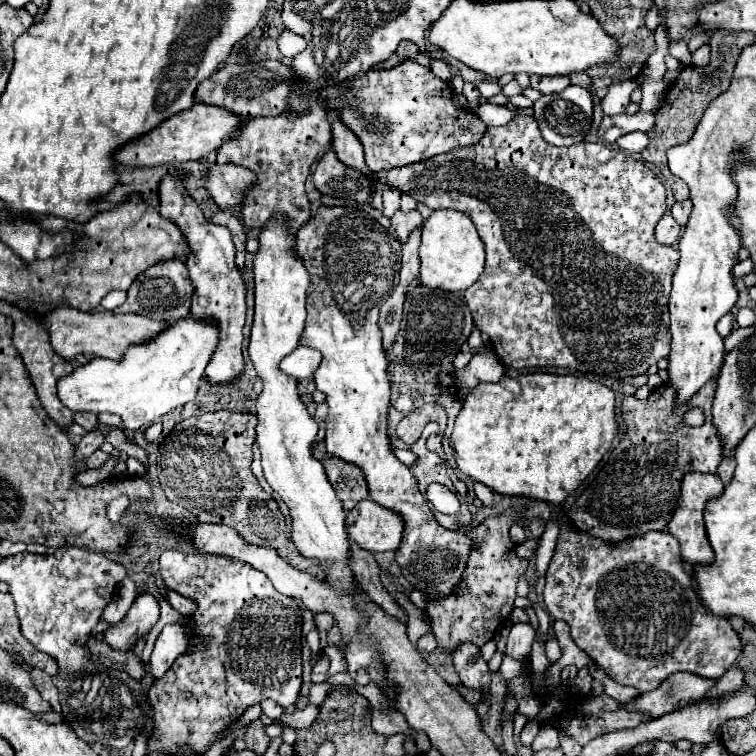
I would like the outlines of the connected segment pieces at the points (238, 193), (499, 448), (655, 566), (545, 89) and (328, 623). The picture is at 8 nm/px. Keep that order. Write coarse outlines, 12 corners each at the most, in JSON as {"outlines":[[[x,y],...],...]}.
{"outlines":[[[210,163],[204,187],[220,209],[240,215],[256,175],[232,163]],[[476,385],[450,443],[492,491],[562,503],[618,433],[614,391]],[[562,521],[546,611],[638,693],[722,677],[740,637],[668,531]],[[536,77],[530,85],[540,93],[560,93],[570,85],[568,77]],[[328,611],[314,615],[316,629],[328,631],[334,617]]]}

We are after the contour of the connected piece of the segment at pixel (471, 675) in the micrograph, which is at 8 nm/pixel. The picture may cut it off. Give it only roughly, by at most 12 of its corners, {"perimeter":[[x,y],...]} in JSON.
{"perimeter":[[476,645],[454,649],[452,663],[462,685],[490,689],[488,663]]}

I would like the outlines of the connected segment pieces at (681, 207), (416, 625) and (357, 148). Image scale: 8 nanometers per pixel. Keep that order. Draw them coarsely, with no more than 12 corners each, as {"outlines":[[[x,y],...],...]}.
{"outlines":[[[690,199],[676,201],[670,207],[674,219],[680,225],[688,223],[692,213]],[[407,596],[397,603],[408,615],[407,634],[418,640],[430,629],[428,617]],[[340,119],[332,147],[342,163],[366,175],[360,139]]]}

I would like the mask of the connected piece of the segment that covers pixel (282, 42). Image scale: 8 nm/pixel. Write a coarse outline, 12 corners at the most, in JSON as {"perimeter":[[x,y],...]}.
{"perimeter":[[284,29],[278,37],[278,49],[292,59],[304,49],[304,37]]}

